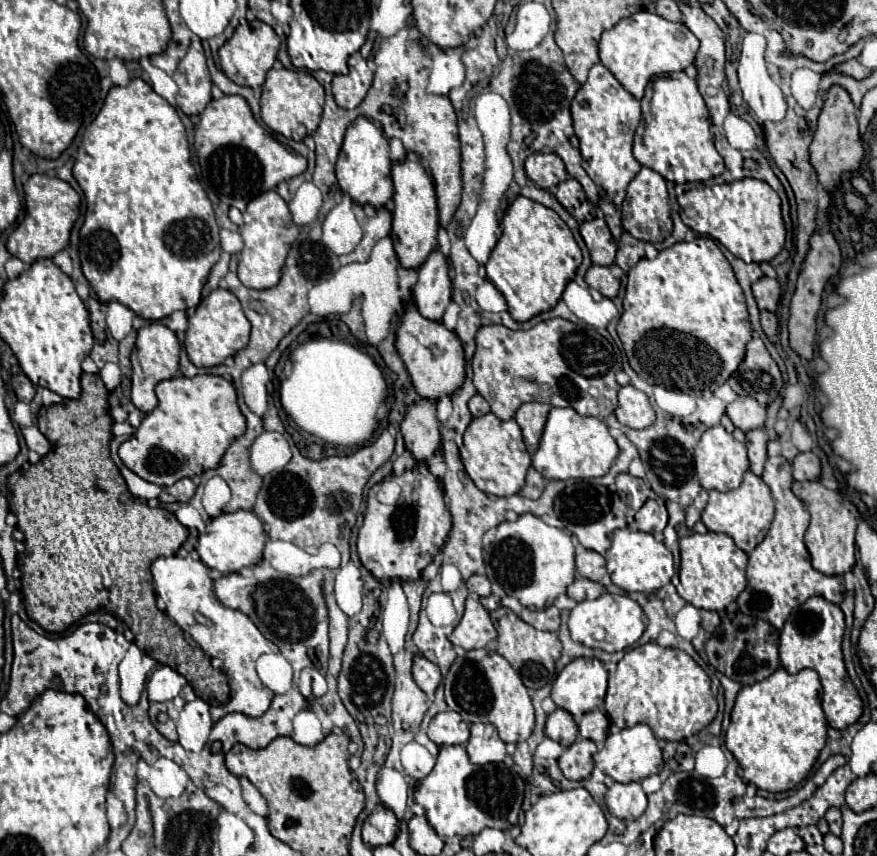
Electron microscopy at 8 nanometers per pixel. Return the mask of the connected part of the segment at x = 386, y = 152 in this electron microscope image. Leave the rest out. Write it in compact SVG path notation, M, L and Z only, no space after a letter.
M358 117L346 129L344 145L338 155L336 163L336 177L346 195L358 205L372 205L380 209L392 199L394 185L392 185L392 163L390 163L390 145L382 131L366 117Z

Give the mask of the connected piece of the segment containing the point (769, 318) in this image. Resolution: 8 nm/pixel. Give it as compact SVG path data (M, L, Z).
M762 311L760 321L762 321L762 329L764 329L766 337L774 339L778 335L778 319L776 319L776 315L768 313L768 311Z

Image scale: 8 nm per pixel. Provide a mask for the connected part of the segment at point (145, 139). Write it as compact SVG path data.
M140 77L132 79L124 87L112 87L102 109L100 109L100 113L98 113L98 117L84 131L82 145L78 149L78 157L76 157L76 163L74 163L74 179L82 187L84 197L88 193L88 217L84 215L84 225L80 229L78 253L80 253L84 277L88 279L90 287L96 291L98 299L104 301L104 303L118 301L118 303L126 305L128 309L132 309L138 317L148 319L148 321L158 321L162 317L172 315L174 311L186 311L190 307L196 307L200 303L200 293L202 293L202 287L208 281L210 269L214 267L214 263L220 257L220 237L218 237L220 227L216 223L210 199L206 197L202 185L196 183L196 171L194 171L194 165L190 161L190 145L188 145L186 131L184 131L184 125L182 125L176 109Z

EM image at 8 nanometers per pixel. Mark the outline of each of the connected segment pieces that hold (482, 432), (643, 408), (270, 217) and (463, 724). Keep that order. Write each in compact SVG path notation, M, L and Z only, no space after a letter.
M494 413L472 419L472 423L464 433L460 456L466 473L470 475L474 485L486 495L496 495L496 497L516 495L524 487L526 471L532 465L518 423L514 419L500 421Z
M626 385L618 391L618 407L614 413L622 425L632 429L644 429L656 419L648 395L632 385Z
M266 191L252 199L243 213L243 219L244 227L240 235L244 239L244 249L240 253L238 277L250 289L270 289L280 281L284 259L300 231L292 221L286 201L276 191Z
M444 711L430 721L428 737L436 745L464 745L470 737L470 723L456 711Z

